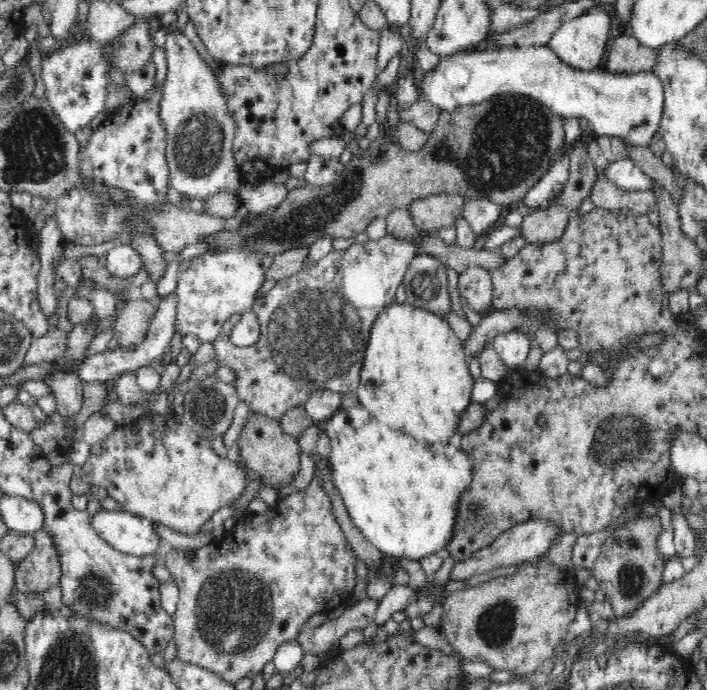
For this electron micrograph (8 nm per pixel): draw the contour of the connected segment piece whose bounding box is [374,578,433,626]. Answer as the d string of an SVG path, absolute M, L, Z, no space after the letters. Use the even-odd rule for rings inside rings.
M428 578L428 584L425 589L418 591L418 589L412 589L409 584L407 585L392 585L389 591L380 600L374 623L378 626L382 626L384 622L389 620L398 610L405 610L411 602L416 602L420 598L424 598L428 592L430 592L430 582L433 578Z

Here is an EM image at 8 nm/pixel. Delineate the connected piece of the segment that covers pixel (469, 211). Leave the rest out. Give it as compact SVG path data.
M465 199L462 216L472 227L474 234L482 233L501 225L506 207L488 199Z

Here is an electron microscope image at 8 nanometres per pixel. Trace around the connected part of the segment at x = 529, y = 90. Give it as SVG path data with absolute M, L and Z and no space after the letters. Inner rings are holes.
M547 45L541 46L512 46L510 50L502 48L484 47L476 49L476 54L469 52L458 53L454 56L440 57L434 70L424 74L420 82L416 81L416 87L420 90L420 99L429 102L439 112L452 112L458 106L475 105L492 96L504 94L527 95L539 100L552 112L563 118L586 118L590 122L591 135L613 137L619 143L627 145L633 151L636 147L642 147L647 151L652 138L658 132L660 120L662 120L663 84L652 70L638 72L638 74L612 73L606 70L579 71L562 62L556 53Z

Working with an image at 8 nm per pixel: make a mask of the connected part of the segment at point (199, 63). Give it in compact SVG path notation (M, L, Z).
M182 32L168 34L163 50L167 58L167 75L163 82L162 98L157 101L167 136L165 155L169 165L169 183L190 199L205 200L226 190L236 191L241 180L233 153L236 125L233 117L229 116L226 94L222 93L220 80Z

